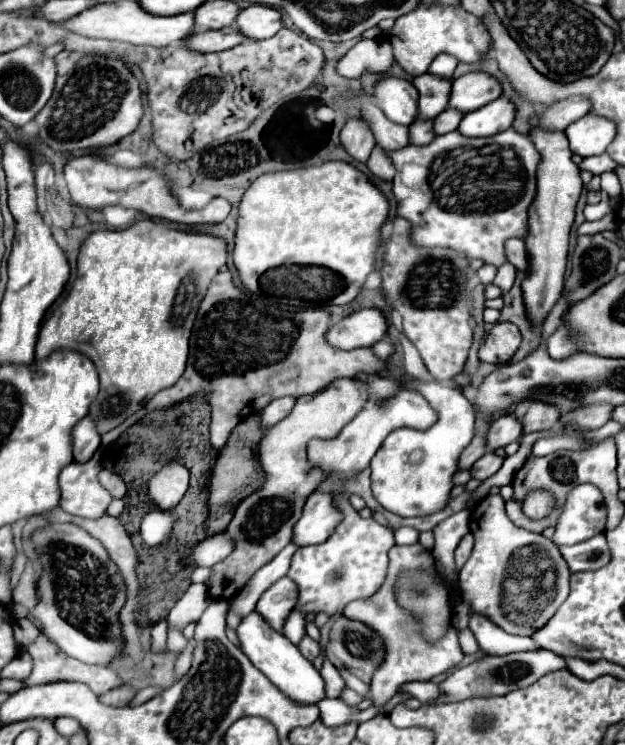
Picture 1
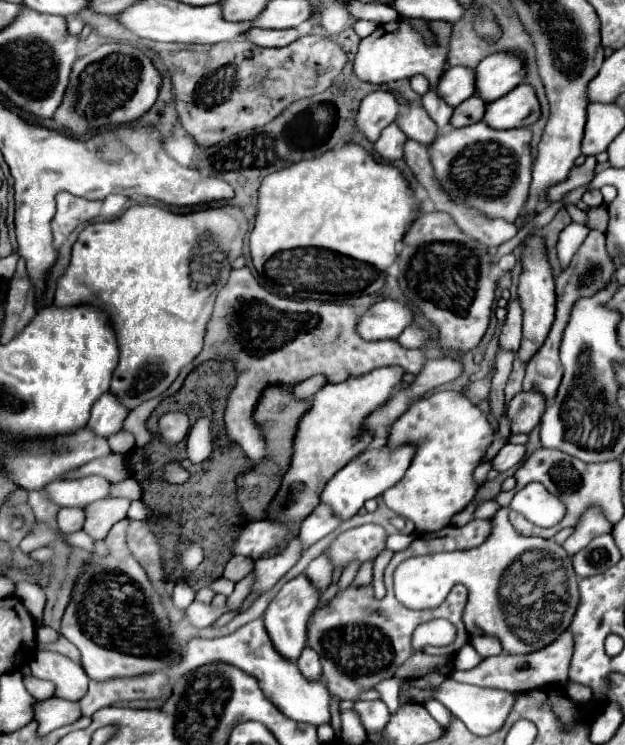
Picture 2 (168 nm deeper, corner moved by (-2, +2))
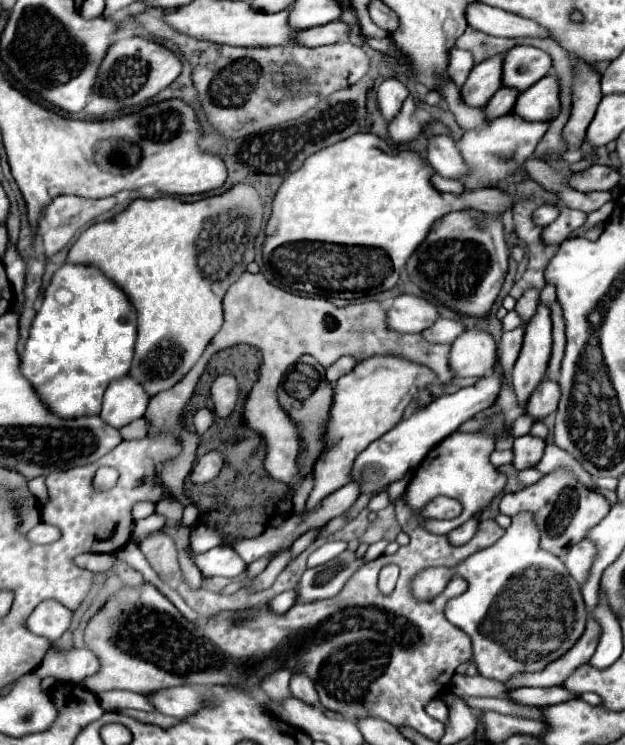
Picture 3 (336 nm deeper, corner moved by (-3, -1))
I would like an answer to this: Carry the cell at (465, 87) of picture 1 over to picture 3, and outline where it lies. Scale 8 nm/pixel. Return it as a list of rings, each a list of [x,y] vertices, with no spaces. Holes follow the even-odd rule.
[[[517,45],[503,55],[503,87],[525,91],[551,69],[551,57],[531,45]]]

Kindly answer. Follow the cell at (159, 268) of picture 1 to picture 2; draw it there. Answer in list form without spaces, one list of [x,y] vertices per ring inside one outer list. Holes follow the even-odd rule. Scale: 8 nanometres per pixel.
[[[144,204],[130,206],[116,220],[88,224],[78,234],[78,240],[72,246],[70,264],[58,280],[54,302],[60,306],[72,306],[80,302],[104,306],[106,302],[106,312],[110,312],[120,348],[120,364],[114,372],[110,392],[116,392],[116,396],[120,396],[130,410],[168,390],[180,370],[200,354],[214,300],[220,288],[228,282],[228,274],[232,270],[230,264],[242,256],[242,240],[246,232],[248,222],[238,206],[208,208],[182,216],[162,206]],[[220,244],[226,246],[226,252],[220,248]],[[188,256],[192,256],[192,272],[188,272]],[[88,284],[98,284],[98,296]]]

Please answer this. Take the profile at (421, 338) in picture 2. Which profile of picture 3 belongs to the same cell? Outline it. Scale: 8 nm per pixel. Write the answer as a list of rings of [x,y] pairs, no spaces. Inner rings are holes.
[[[437,319],[437,323],[433,323],[433,327],[427,327],[421,335],[429,343],[453,343],[453,339],[461,335],[461,331],[463,331],[461,323],[451,319]]]

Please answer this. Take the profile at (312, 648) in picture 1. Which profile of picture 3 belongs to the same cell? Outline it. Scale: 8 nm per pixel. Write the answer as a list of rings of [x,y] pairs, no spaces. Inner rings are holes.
[[[295,673],[291,677],[291,693],[305,701],[305,703],[311,703],[311,705],[319,705],[319,697],[317,697],[317,691],[315,691],[315,683],[309,679],[309,675],[301,675],[301,673]]]

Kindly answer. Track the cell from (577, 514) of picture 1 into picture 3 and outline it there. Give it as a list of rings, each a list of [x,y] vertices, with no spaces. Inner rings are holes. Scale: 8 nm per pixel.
[[[583,539],[581,543],[573,545],[569,549],[569,555],[565,555],[565,565],[569,569],[569,573],[573,575],[573,579],[583,585],[585,579],[587,579],[587,573],[589,573],[589,567],[593,563],[593,557],[595,557],[595,545],[587,539]]]

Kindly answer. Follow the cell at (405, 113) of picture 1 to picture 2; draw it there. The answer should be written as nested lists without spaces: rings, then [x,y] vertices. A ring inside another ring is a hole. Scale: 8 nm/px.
[[[410,104],[408,108],[410,108],[408,114],[400,112],[398,118],[396,118],[396,122],[400,124],[402,132],[410,140],[416,140],[416,142],[420,142],[424,146],[430,146],[430,142],[436,140],[436,136],[438,136],[436,124],[430,120],[430,116],[426,114],[426,110],[422,106]]]

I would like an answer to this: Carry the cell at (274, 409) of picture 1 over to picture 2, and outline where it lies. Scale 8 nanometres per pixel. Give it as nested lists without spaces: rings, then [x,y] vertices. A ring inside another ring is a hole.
[[[310,376],[308,380],[304,380],[304,382],[300,382],[300,384],[296,386],[296,398],[298,398],[298,400],[314,398],[314,394],[316,394],[324,384],[328,384],[328,382],[326,382],[326,376]]]

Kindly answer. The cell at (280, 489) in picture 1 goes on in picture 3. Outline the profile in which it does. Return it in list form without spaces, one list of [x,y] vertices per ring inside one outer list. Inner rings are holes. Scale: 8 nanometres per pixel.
[[[387,355],[369,357],[367,361],[357,363],[353,371],[333,385],[333,407],[329,409],[329,423],[325,423],[325,447],[313,465],[313,491],[309,493],[305,511],[313,511],[327,495],[351,481],[355,457],[391,431],[401,421],[413,395],[431,383],[435,383],[435,375],[427,367]]]

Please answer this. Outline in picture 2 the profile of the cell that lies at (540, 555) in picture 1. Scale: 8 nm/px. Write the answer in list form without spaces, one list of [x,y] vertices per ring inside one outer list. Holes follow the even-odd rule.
[[[528,484],[526,488],[518,490],[516,496],[512,498],[508,508],[500,508],[494,516],[494,530],[490,538],[472,550],[462,550],[456,552],[456,556],[444,556],[444,554],[426,554],[426,556],[416,556],[404,560],[396,572],[394,572],[394,592],[396,598],[414,610],[424,610],[424,608],[436,608],[444,596],[448,596],[450,586],[454,584],[464,584],[468,588],[468,602],[462,614],[462,620],[466,624],[468,634],[486,634],[486,636],[496,636],[502,644],[502,650],[506,654],[530,654],[536,650],[546,648],[552,644],[560,634],[564,634],[574,618],[576,606],[578,606],[578,580],[572,568],[570,556],[564,552],[560,544],[554,540],[544,540],[544,538],[526,538],[520,536],[512,524],[508,522],[510,512],[520,512],[533,524],[550,528],[560,522],[564,516],[564,504],[556,500],[552,494],[546,492],[542,484]]]

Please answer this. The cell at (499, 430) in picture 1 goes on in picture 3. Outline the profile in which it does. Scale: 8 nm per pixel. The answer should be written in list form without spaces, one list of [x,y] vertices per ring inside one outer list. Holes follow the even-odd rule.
[[[541,381],[527,399],[523,409],[529,417],[537,421],[557,411],[557,403],[559,403],[559,385],[555,381]]]

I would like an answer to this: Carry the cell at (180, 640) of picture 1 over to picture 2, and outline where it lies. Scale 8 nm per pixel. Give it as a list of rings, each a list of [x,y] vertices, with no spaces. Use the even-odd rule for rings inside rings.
[[[192,602],[186,610],[186,616],[190,618],[190,622],[194,626],[210,626],[214,624],[222,614],[230,612],[228,604],[222,604],[220,608],[214,608],[212,604],[204,604],[204,602]]]

